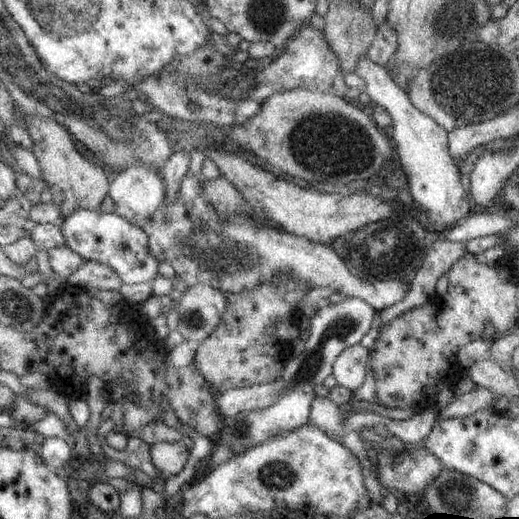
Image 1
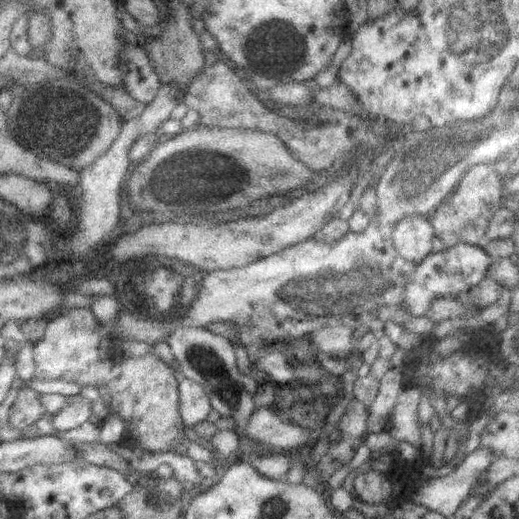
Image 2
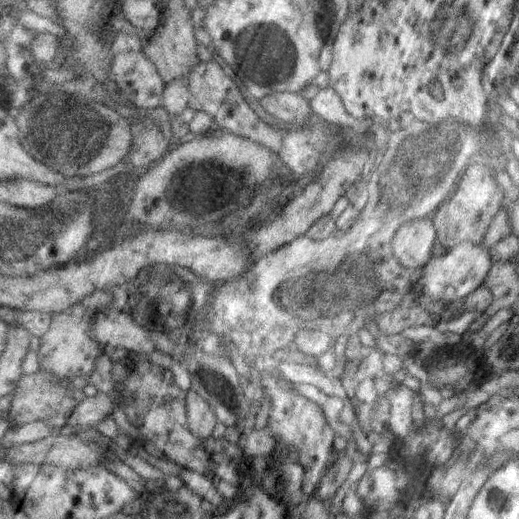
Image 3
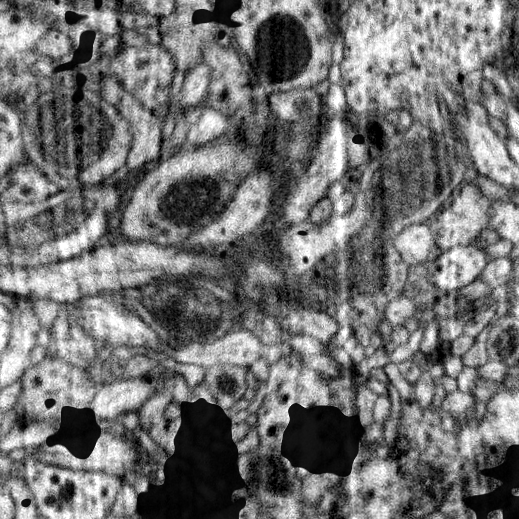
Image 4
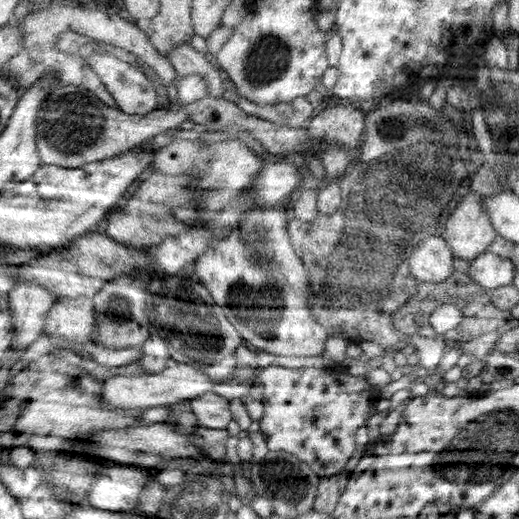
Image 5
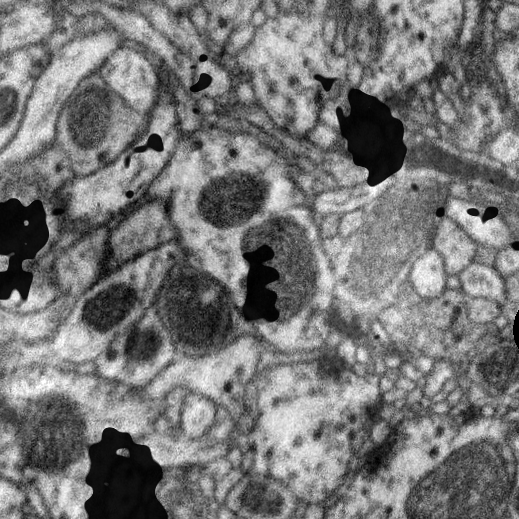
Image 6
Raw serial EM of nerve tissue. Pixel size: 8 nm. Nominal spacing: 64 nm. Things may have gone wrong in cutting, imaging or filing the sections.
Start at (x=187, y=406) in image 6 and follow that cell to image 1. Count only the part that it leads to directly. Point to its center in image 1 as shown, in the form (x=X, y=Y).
(x=349, y=366)

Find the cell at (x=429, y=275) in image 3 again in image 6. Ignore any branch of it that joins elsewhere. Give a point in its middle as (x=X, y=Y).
(x=477, y=281)

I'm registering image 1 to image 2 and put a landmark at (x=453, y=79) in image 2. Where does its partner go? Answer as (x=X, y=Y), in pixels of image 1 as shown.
(x=87, y=46)

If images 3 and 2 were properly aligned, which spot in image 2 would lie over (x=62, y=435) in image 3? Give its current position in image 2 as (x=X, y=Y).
(x=59, y=436)

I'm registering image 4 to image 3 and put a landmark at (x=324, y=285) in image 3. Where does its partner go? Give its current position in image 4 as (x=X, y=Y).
(x=332, y=273)

